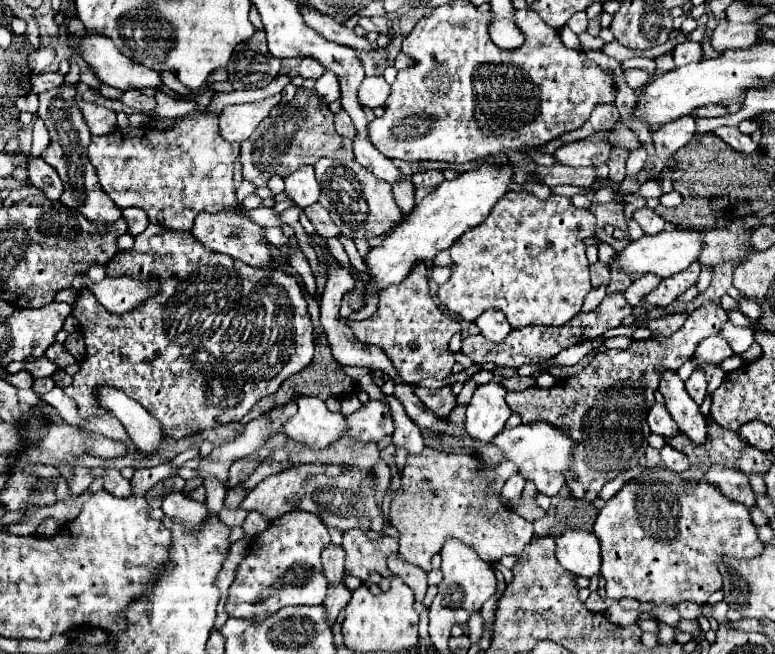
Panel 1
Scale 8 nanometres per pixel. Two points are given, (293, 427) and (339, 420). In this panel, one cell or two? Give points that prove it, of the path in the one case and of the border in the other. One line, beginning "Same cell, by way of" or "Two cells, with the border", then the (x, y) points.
Same cell, by way of (316, 423)

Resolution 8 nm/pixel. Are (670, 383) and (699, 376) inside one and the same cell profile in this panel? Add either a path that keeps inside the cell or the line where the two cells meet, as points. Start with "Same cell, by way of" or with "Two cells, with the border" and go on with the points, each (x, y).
Two cells, with the border (685, 382), (687, 393), (699, 406)

